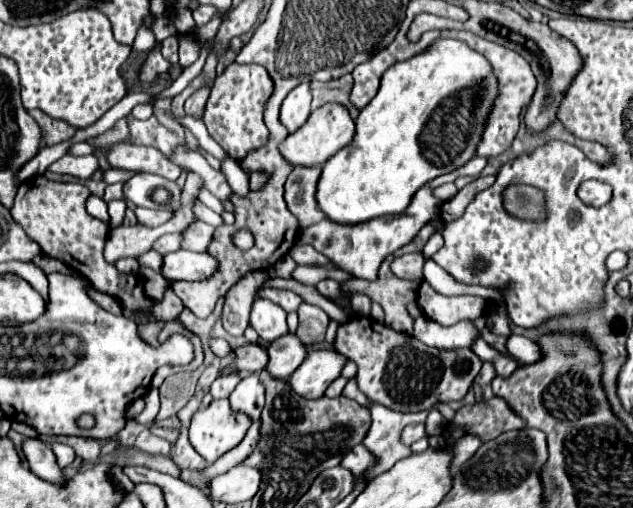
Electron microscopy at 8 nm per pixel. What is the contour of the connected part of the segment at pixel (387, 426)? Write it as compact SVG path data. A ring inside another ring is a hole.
M372 404L372 426L364 438L364 446L374 452L378 458L378 464L366 474L366 478L374 478L388 468L392 468L398 460L408 458L412 450L400 442L400 434L404 426L412 422L424 422L428 412L416 412L416 414L402 414L384 408L382 404Z

